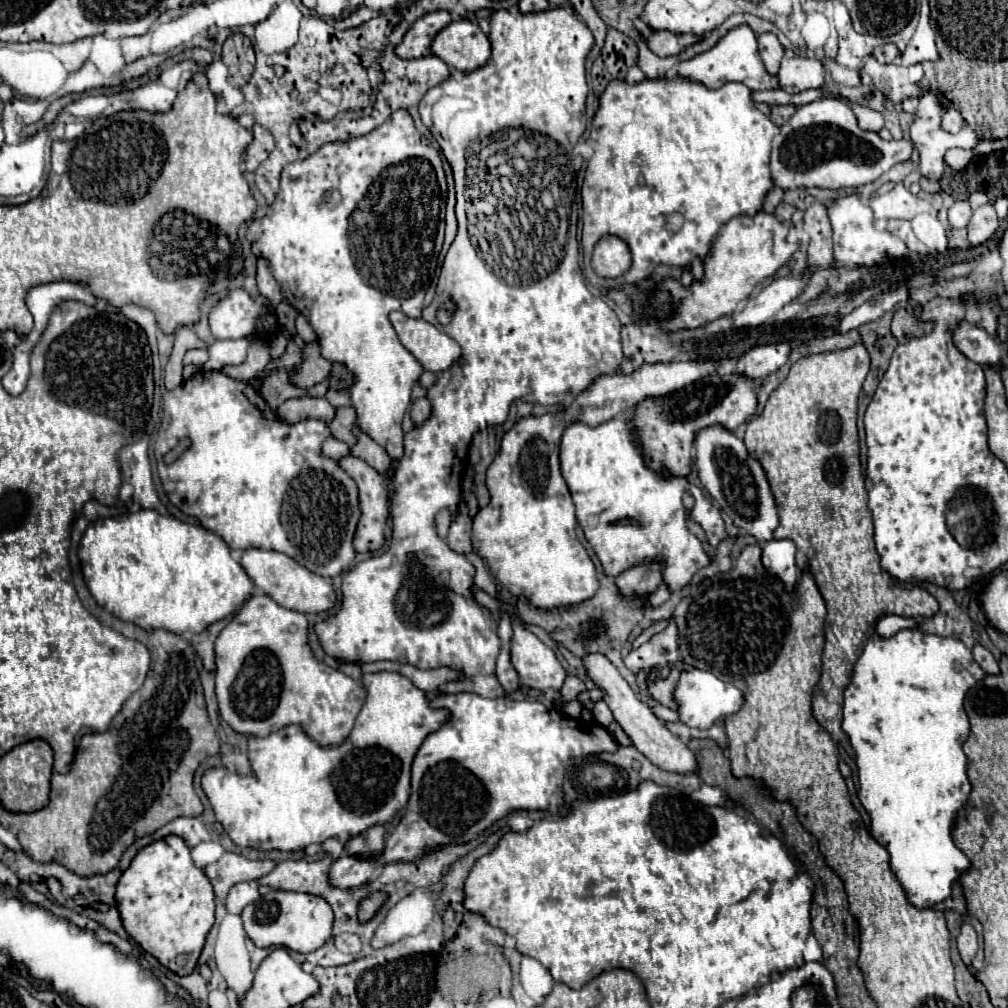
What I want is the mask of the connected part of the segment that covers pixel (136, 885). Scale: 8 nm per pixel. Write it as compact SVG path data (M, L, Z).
M166 836L142 848L132 860L130 868L122 874L116 886L116 906L124 924L124 930L162 966L170 968L178 976L186 976L196 968L206 934L214 924L214 890L206 874L194 866L190 848L178 836Z

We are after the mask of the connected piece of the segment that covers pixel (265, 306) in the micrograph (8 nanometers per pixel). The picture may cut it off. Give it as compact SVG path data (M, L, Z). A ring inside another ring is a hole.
M244 288L232 290L226 298L222 298L210 312L210 328L212 336L218 340L226 338L256 338L258 320L272 310L270 302L262 296L252 300Z

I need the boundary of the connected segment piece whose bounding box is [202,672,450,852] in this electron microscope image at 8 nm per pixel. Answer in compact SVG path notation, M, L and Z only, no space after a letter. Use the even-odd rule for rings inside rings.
M398 672L364 674L362 682L368 698L356 716L348 740L338 748L322 748L300 726L290 724L266 738L248 738L248 758L254 776L232 774L224 768L212 768L202 778L202 788L214 808L218 822L238 846L252 846L258 850L300 850L310 844L320 844L326 838L344 842L376 824L392 820L410 796L410 766L414 754L428 734L450 720L450 710L432 708L426 692L416 688L406 676Z

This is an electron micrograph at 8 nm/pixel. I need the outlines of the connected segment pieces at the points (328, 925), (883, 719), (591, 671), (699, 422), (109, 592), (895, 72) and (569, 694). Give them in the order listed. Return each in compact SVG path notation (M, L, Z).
M272 890L242 910L242 922L248 938L256 946L282 946L306 954L318 950L326 940L330 940L334 912L320 896L292 890Z
M900 630L898 634L890 636L890 638L880 638L878 634L872 634L854 666L854 674L852 674L852 682L848 684L848 688L844 690L844 720L842 720L842 730L848 734L850 744L856 752L856 766L858 766L858 798L862 802L862 806L866 808L866 812L870 814L870 832L876 838L878 844L882 844L888 854L890 854L890 868L896 874L898 882L902 884L908 900L912 906L924 910L928 906L940 904L942 900L946 900L952 894L952 884L960 880L960 876L970 870L970 860L966 858L966 854L962 854L962 850L958 850L954 846L952 840L952 830L954 830L954 818L958 816L958 812L962 810L962 806L968 802L970 796L970 782L968 782L968 774L966 774L966 754L962 750L962 744L966 742L968 734L970 734L970 722L964 710L964 696L966 692L978 682L982 680L986 674L982 672L982 668L974 662L972 658L972 650L966 648L960 640L956 638L944 638L944 636L936 636L936 634L926 634L920 630Z
M586 654L582 658L582 664L586 668L586 674L602 690L602 694L604 694L602 700L610 706L610 710L614 714L614 720L622 726L622 730L630 736L632 744L652 764L656 764L662 770L680 772L680 774L686 774L686 772L694 772L696 770L696 758L690 752L690 748L684 742L680 742L680 738L676 738L672 732L668 732L666 726L664 726L664 722L658 720L646 704L642 704L642 700L638 698L638 694L628 686L628 682L620 676L620 672L616 670L616 666L604 654Z
M710 374L704 380L698 380L692 386L686 386L670 396L646 398L634 408L632 422L636 428L636 438L642 442L644 456L650 460L652 468L656 470L666 468L664 476L688 476L696 432L712 424L722 424L724 428L734 432L742 422L746 422L750 416L756 414L756 408L758 408L758 384L752 378L746 378L744 374Z
M138 510L116 518L100 518L88 526L78 550L82 574L94 600L120 620L132 622L144 630L168 630L174 634L200 634L216 620L234 614L246 598L254 594L254 582L230 554L228 544L214 532L186 524L156 510Z
M876 64L870 72L872 84L878 92L882 92L892 104L900 104L906 98L918 98L922 94L922 88L912 82L908 68L896 66L896 64Z
M568 676L564 686L560 688L560 700L562 702L570 702L570 700L576 700L580 692L584 692L586 686L584 682L578 678L578 676Z

